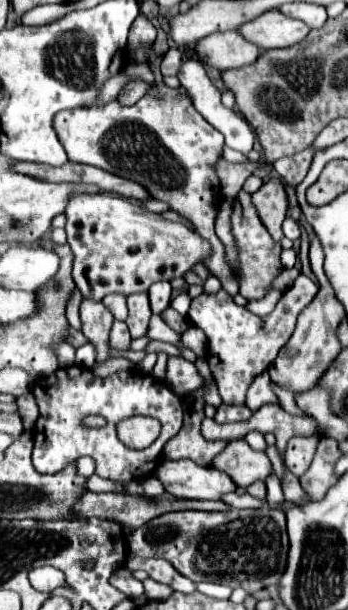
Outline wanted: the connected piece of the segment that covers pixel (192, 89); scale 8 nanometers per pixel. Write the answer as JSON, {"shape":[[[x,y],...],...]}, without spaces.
{"shape":[[[186,59],[186,61],[182,63],[182,67],[180,67],[180,71],[178,71],[176,77],[180,79],[182,89],[186,89],[186,93],[188,93],[188,97],[190,97],[190,101],[194,103],[196,111],[198,111],[212,127],[216,127],[216,129],[224,135],[228,147],[232,147],[232,149],[236,149],[236,151],[240,151],[240,153],[252,151],[254,141],[256,141],[256,135],[254,135],[252,127],[248,125],[248,121],[246,121],[242,115],[238,115],[236,111],[232,111],[232,109],[228,109],[228,107],[222,105],[222,101],[220,101],[220,91],[210,83],[210,79],[208,79],[208,75],[206,75],[206,71],[204,71],[204,65],[202,65],[200,61],[196,61],[196,59]]]}

